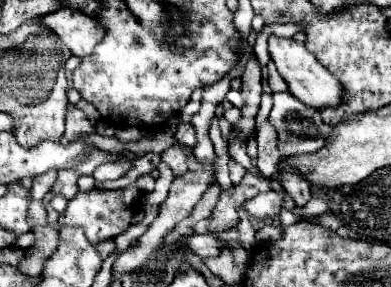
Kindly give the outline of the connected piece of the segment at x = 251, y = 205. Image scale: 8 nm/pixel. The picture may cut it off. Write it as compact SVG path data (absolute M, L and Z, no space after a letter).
M269 191L269 193L259 193L253 199L245 201L245 209L255 217L255 219L265 219L273 217L283 209L283 191Z

